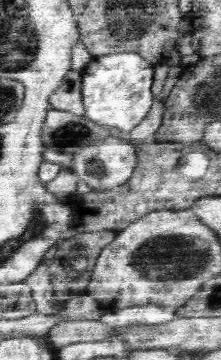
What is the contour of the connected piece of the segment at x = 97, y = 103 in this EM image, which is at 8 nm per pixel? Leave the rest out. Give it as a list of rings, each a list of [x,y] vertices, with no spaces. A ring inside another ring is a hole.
[[[138,51],[92,56],[80,73],[84,115],[98,124],[129,132],[148,116],[150,108],[154,106],[152,86],[155,65]]]

